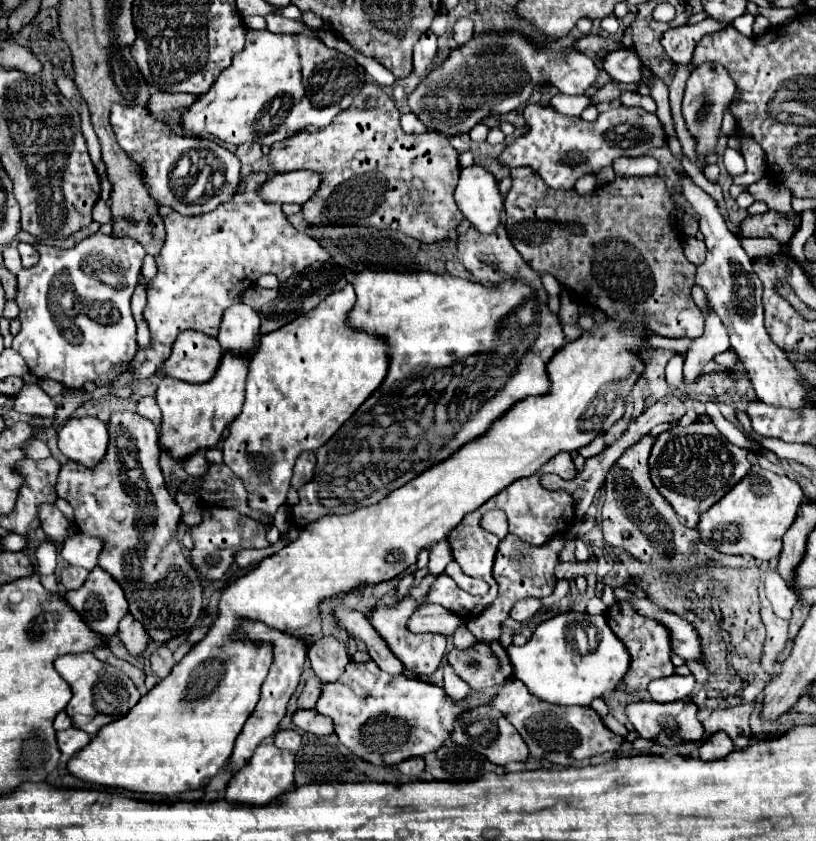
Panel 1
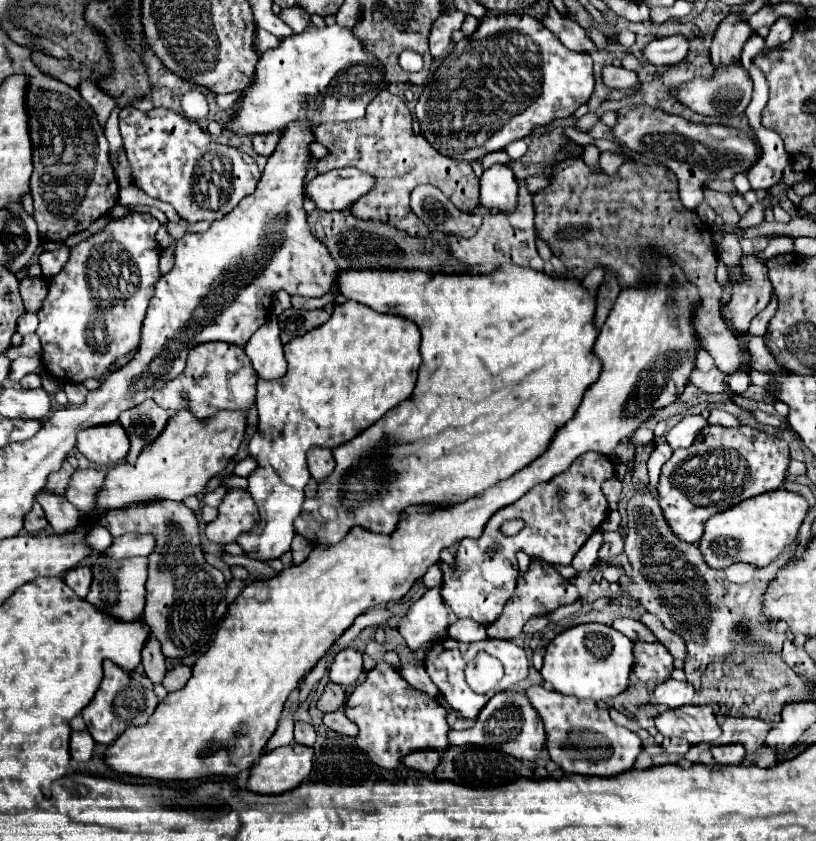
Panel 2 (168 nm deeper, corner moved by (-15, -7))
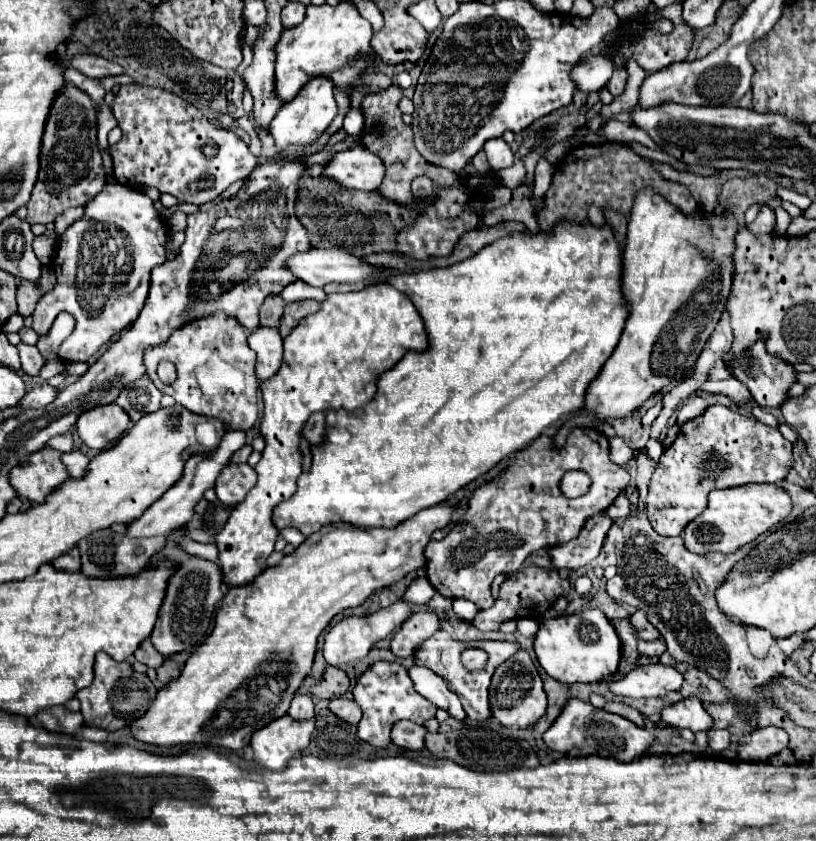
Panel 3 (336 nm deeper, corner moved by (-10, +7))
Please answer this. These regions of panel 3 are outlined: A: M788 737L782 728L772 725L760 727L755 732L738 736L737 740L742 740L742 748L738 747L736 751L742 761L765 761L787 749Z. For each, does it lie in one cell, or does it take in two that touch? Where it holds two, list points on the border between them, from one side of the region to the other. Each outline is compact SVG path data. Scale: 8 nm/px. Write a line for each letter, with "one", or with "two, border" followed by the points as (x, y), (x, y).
A: one

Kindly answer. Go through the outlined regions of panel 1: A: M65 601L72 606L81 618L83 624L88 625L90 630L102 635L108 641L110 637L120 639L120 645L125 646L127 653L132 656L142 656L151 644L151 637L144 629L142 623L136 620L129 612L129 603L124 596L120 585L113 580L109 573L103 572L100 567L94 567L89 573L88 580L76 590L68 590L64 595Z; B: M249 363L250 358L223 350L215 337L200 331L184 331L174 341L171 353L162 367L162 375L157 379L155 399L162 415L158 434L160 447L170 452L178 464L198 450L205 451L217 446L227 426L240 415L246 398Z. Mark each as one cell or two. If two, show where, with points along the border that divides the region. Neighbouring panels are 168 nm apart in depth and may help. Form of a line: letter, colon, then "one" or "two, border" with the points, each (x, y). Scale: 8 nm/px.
A: two, border (129, 612), (118, 621), (116, 638)
B: two, border (223, 350), (215, 371), (203, 382), (188, 382), (169, 375), (162, 375)

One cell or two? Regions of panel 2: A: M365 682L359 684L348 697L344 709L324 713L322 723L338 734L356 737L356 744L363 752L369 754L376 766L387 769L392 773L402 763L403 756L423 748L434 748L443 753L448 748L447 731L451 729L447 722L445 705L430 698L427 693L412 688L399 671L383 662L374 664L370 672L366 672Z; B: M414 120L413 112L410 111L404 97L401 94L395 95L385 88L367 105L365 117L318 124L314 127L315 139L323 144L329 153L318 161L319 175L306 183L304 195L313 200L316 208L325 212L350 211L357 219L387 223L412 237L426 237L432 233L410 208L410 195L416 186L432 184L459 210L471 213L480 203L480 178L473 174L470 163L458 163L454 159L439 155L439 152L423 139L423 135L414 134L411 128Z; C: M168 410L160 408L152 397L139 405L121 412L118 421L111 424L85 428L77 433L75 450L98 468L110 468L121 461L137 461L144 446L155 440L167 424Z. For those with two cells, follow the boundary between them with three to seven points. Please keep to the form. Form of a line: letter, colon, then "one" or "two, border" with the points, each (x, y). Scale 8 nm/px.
A: two, border (343, 709), (342, 711), (358, 728), (356, 737)
B: two, border (319, 173), (353, 165), (372, 175), (373, 189), (357, 199), (349, 210)
C: two, border (119, 421), (129, 440), (129, 449), (124, 458), (125, 460)

